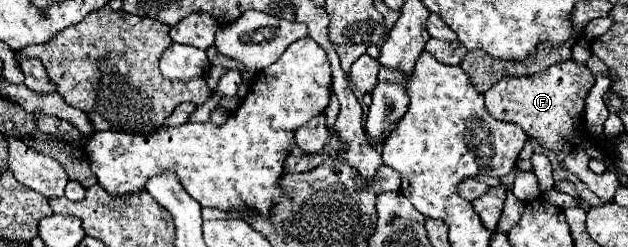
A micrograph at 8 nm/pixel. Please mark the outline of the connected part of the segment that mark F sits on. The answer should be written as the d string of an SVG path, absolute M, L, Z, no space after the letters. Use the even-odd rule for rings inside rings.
M565 61L531 77L503 77L485 95L485 107L495 119L523 127L525 133L537 139L545 149L561 151L563 145L569 143L569 137L573 135L589 139L587 131L581 129L585 129L583 127L585 99L594 83L595 79L587 66Z

